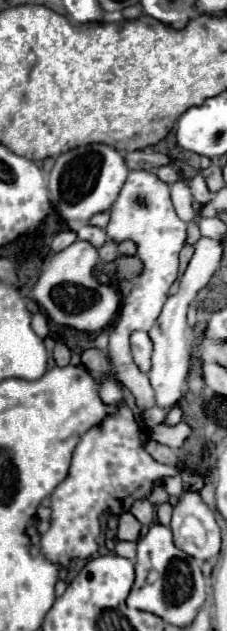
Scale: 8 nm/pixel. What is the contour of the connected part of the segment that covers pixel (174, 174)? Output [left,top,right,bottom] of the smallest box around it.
[155,166,179,186]

